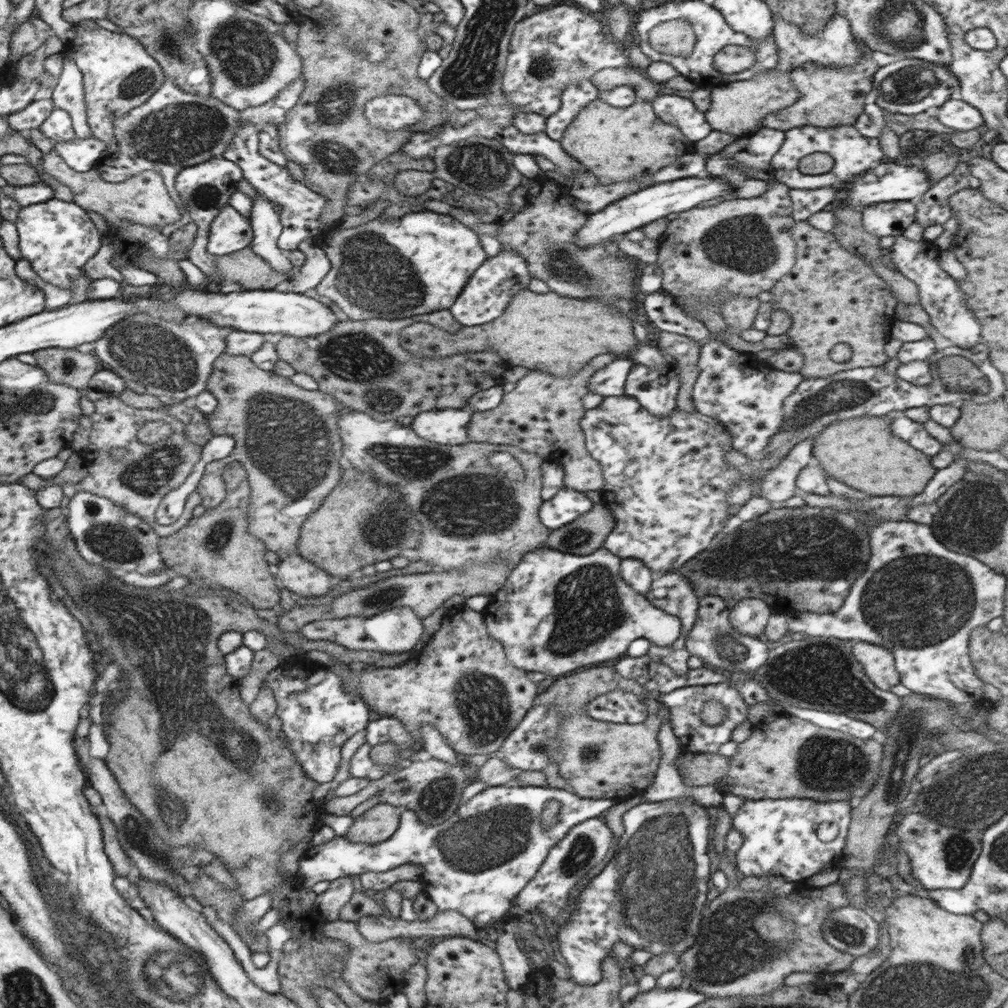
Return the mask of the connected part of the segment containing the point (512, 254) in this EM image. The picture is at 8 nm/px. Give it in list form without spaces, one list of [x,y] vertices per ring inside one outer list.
[[[502,248],[497,256],[487,258],[478,267],[478,270],[472,273],[456,302],[450,306],[450,312],[454,315],[454,319],[464,327],[490,322],[504,312],[514,294],[528,289],[532,278],[533,276],[528,272],[528,263],[525,262],[525,258],[514,250]]]

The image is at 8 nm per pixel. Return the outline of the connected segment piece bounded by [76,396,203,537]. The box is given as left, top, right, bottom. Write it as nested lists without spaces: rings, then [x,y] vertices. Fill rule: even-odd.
[[[97,397],[94,400],[95,410],[92,419],[92,430],[88,445],[79,451],[82,460],[86,464],[88,475],[84,477],[76,486],[78,489],[86,489],[94,495],[106,497],[118,505],[126,508],[130,513],[144,518],[146,522],[150,520],[150,526],[156,528],[160,536],[166,537],[176,534],[186,526],[186,522],[192,518],[192,510],[200,504],[197,495],[189,497],[186,501],[182,516],[175,523],[163,525],[155,520],[155,512],[160,501],[170,490],[178,487],[184,479],[192,472],[192,468],[200,456],[202,456],[203,446],[192,444],[186,434],[184,434],[184,423],[172,417],[166,410],[154,410],[147,408],[134,408],[122,402],[119,397]],[[156,418],[164,418],[166,424],[172,427],[172,434],[154,442],[144,444],[136,438],[138,430]],[[114,448],[124,448],[126,455],[122,459],[114,459],[110,455],[110,450]]]

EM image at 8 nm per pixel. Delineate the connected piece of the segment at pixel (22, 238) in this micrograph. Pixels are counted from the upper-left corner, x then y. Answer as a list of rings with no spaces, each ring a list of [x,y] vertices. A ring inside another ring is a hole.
[[[52,198],[45,203],[20,207],[15,225],[19,232],[19,248],[22,257],[32,263],[32,269],[36,271],[36,275],[52,285],[70,288],[72,296],[74,296],[72,302],[86,298],[86,289],[90,287],[94,278],[86,276],[85,266],[101,249],[100,234],[98,234],[94,222],[90,220],[90,216],[82,210],[81,205]]]

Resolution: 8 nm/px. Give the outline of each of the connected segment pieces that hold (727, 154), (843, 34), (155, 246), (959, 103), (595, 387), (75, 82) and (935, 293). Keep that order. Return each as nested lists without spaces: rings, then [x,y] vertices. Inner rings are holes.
[[[763,127],[752,136],[743,136],[736,138],[728,147],[720,150],[716,155],[707,158],[707,176],[724,180],[732,189],[740,187],[742,182],[750,179],[750,176],[744,174],[744,170],[761,170],[770,172],[772,158],[782,147],[785,138],[784,131],[778,131]],[[740,168],[744,168],[738,172]]]
[[[835,13],[832,19],[828,19],[824,29],[808,34],[800,33],[798,25],[778,17],[774,22],[773,35],[774,39],[776,39],[776,45],[778,45],[778,64],[774,68],[776,71],[792,72],[796,67],[800,67],[800,65],[810,61],[826,65],[826,67],[834,67],[835,65],[846,66],[858,63],[858,59],[862,55],[855,37],[850,32],[848,19],[844,18],[840,13]]]
[[[303,74],[296,78],[292,84],[288,84],[281,94],[276,98],[268,100],[262,107],[236,111],[230,106],[223,104],[212,94],[198,96],[183,90],[167,79],[145,104],[132,110],[122,119],[115,121],[114,139],[107,142],[107,150],[98,162],[100,170],[104,173],[106,182],[121,184],[128,178],[134,177],[143,171],[158,172],[163,179],[168,194],[180,210],[180,220],[174,224],[164,226],[161,230],[151,228],[150,236],[140,236],[138,226],[138,238],[152,248],[153,255],[161,255],[161,260],[173,258],[169,239],[170,234],[188,223],[192,223],[192,217],[188,214],[183,202],[175,190],[176,176],[183,170],[196,164],[202,164],[208,160],[223,157],[225,151],[230,147],[229,143],[234,141],[235,133],[245,124],[252,124],[258,132],[267,125],[280,126],[286,120],[289,110],[292,109],[304,90],[306,80]]]
[[[961,98],[948,99],[936,112],[936,119],[954,132],[970,131],[974,128],[984,130],[984,120],[979,110]]]
[[[618,358],[604,368],[600,368],[590,378],[591,392],[602,397],[625,395],[625,382],[631,366],[628,358]]]
[[[61,53],[61,56],[64,64],[58,84],[51,97],[53,104],[56,109],[64,110],[70,116],[76,138],[93,138],[92,130],[87,125],[87,107],[84,104],[82,73],[68,54]]]
[[[904,235],[896,237],[892,248],[892,262],[896,270],[915,282],[920,295],[920,304],[930,317],[930,323],[942,336],[954,342],[954,346],[968,349],[981,341],[982,325],[974,317],[974,311],[968,309],[964,301],[964,291],[958,287],[958,280],[948,275],[940,266],[941,250],[934,241],[912,242]]]

